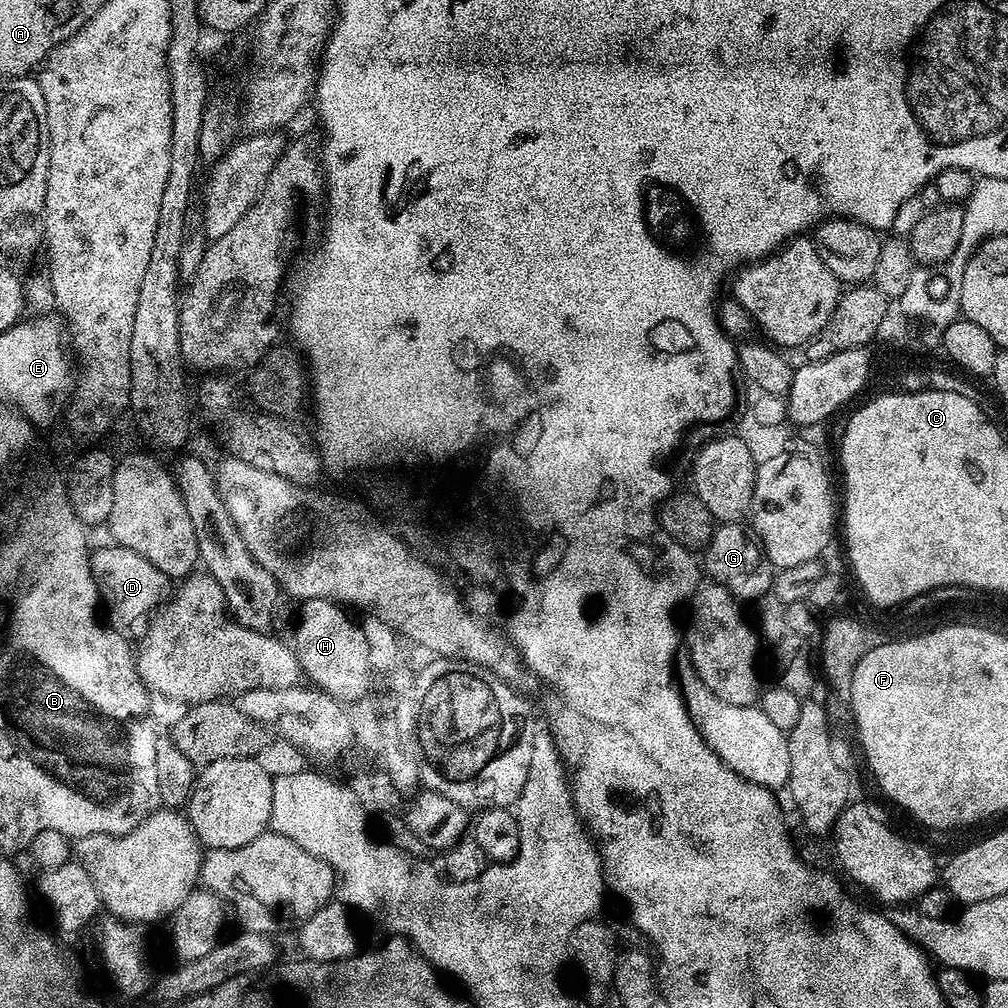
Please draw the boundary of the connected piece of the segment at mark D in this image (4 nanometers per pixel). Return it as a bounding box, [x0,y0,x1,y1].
[90,544,170,640]

